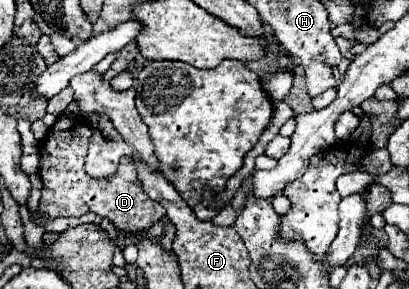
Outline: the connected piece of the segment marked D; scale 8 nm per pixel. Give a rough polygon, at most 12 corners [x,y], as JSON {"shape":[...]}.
{"shape":[[59,117],[41,141],[39,213],[143,231],[165,215],[123,157],[85,169],[93,129]]}

